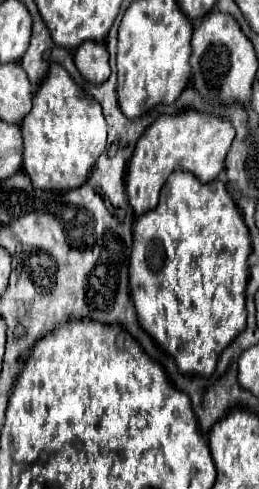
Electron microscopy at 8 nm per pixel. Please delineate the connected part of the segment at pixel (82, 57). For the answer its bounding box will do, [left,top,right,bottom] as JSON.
[74,43,110,83]

